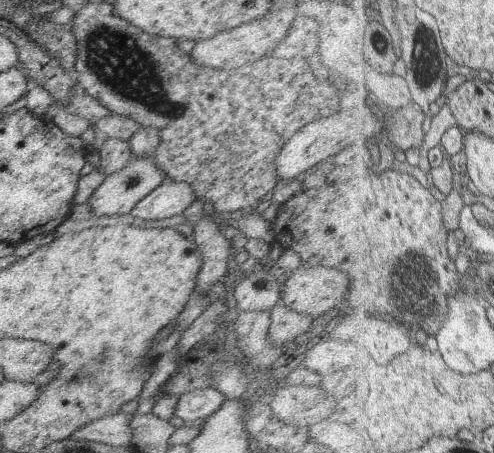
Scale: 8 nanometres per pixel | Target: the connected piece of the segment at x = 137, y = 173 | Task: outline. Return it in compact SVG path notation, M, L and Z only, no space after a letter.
M137 159L135 163L128 164L118 172L105 176L101 185L89 196L86 201L92 211L93 218L100 215L125 215L129 214L134 205L139 203L150 191L153 191L165 178L150 159Z

